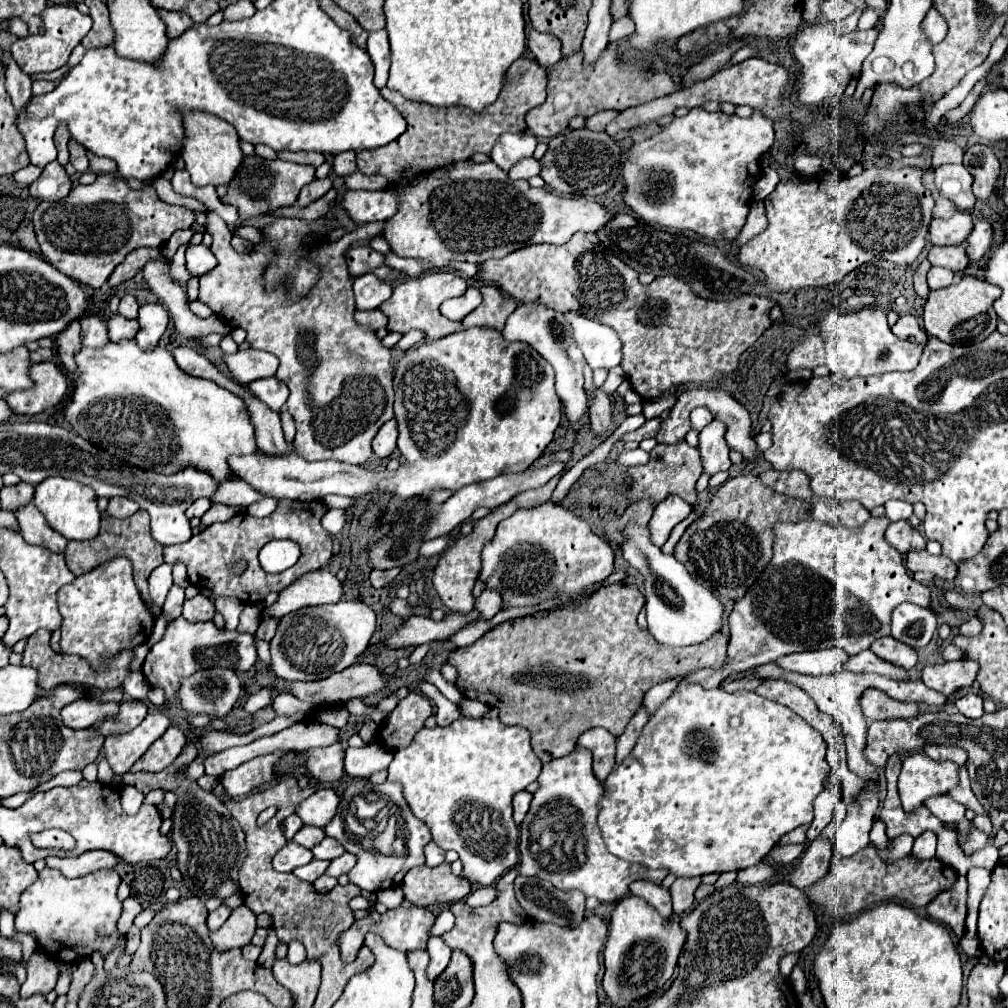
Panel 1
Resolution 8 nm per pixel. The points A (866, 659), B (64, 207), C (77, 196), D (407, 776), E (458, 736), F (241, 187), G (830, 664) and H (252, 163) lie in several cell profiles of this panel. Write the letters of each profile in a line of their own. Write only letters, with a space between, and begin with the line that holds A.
A
B C
D E
F H
G

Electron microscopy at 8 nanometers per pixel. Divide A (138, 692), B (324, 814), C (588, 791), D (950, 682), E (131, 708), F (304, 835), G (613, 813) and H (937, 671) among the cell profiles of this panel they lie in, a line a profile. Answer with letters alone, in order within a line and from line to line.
A
B
C
D H
E
F
G

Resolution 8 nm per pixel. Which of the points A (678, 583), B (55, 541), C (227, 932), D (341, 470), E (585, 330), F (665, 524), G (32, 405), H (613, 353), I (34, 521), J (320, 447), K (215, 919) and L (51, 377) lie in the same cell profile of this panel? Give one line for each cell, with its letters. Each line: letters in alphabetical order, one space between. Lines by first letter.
A
B I
C
D
E H
F
G L
J
K

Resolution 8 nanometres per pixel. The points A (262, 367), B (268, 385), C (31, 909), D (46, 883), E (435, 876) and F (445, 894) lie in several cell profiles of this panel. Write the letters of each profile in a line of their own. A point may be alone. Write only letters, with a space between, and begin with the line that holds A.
A
B
C D
E F

